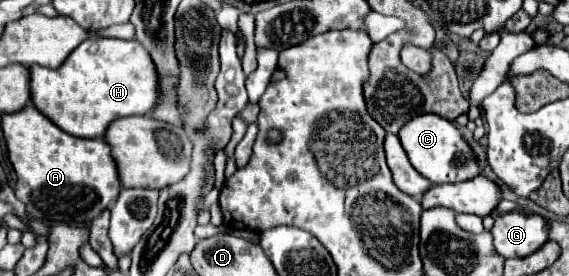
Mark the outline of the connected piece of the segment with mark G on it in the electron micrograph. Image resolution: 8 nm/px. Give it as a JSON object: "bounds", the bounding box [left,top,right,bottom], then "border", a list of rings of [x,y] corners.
{"bounds":[492,211,550,257],"border":[[[512,211],[496,217],[492,235],[494,247],[502,257],[528,257],[548,241],[550,221],[536,213],[524,215]]]}

